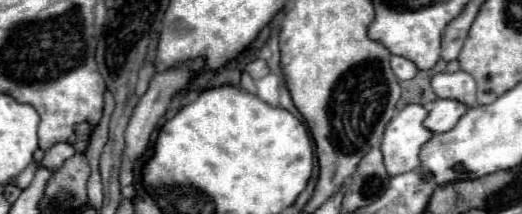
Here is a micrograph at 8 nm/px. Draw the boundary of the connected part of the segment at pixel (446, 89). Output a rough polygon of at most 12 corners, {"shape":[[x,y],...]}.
{"shape":[[462,70],[436,74],[432,90],[438,98],[476,106],[476,82]]}

